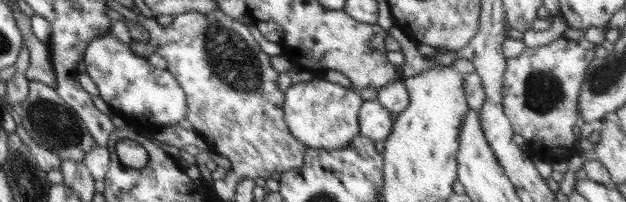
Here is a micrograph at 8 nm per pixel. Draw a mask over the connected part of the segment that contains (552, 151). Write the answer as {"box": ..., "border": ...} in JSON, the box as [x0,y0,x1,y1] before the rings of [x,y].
{"box":[503,36,596,161],"border":[[[565,36],[535,48],[526,47],[519,55],[507,58],[503,78],[503,106],[507,119],[512,124],[514,135],[519,134],[528,141],[532,154],[539,155],[547,161],[566,161],[574,155],[580,154],[580,147],[573,134],[573,128],[579,118],[579,92],[587,67],[596,57],[596,45],[587,41],[585,37],[573,40]]]}

